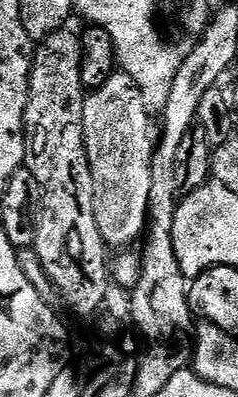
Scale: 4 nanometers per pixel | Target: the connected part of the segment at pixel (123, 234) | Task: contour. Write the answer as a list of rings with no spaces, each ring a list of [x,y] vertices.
[[[122,71],[113,72],[103,86],[90,90],[83,102],[83,138],[93,175],[95,218],[108,247],[131,247],[146,230],[151,164],[157,144],[151,121],[141,91]]]

